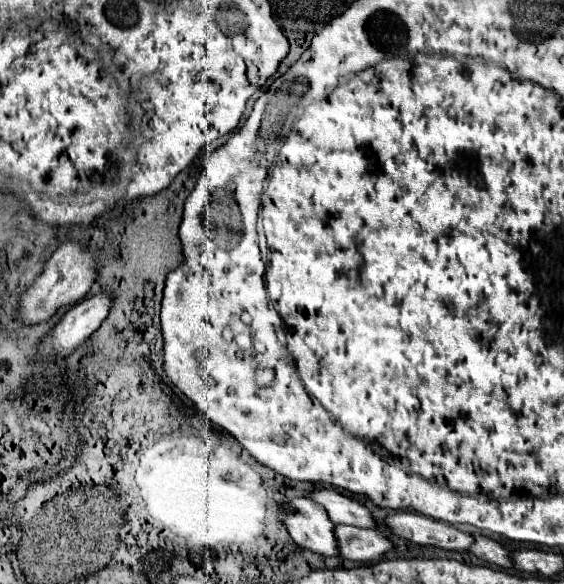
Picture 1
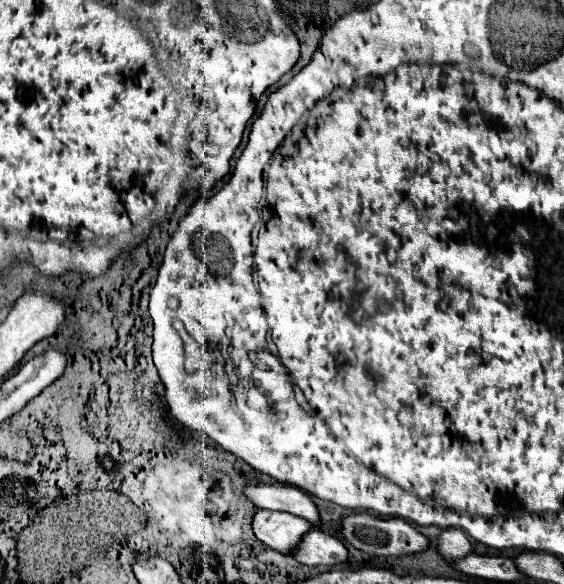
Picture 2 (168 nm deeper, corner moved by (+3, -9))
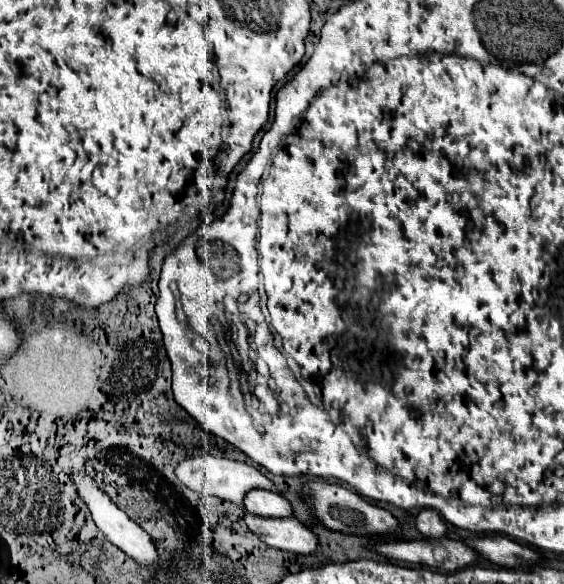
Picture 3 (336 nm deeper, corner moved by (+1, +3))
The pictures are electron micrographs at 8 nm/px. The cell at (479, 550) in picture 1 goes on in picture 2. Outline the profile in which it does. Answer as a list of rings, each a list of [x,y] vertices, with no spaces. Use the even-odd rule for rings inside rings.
[[[451,528],[451,530],[443,530],[441,536],[439,536],[439,546],[437,550],[447,558],[447,560],[459,560],[459,558],[465,558],[473,552],[473,546],[469,542],[469,538],[457,530],[457,528]]]

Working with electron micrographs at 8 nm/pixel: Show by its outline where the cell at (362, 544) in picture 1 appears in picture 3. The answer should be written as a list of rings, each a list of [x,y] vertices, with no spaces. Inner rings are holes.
[[[245,514],[247,528],[267,546],[287,550],[293,554],[311,554],[317,550],[317,536],[305,528],[297,518],[263,518]]]

